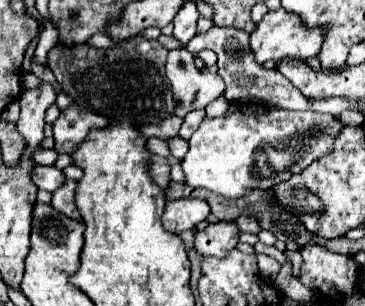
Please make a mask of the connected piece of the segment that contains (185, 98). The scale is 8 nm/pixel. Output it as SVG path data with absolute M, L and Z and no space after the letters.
M185 48L171 50L167 58L167 78L175 100L175 116L187 116L191 110L201 110L225 92L219 74L203 72L195 66L193 54Z

